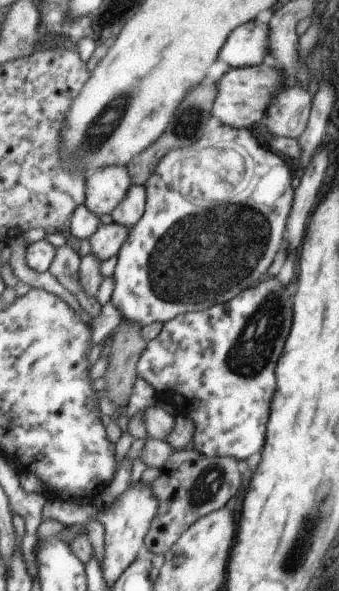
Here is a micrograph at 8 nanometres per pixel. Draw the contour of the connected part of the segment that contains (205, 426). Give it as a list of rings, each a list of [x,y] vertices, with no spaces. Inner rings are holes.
[[[276,278],[266,282],[262,279],[224,304],[174,317],[163,323],[162,330],[147,341],[136,367],[138,378],[153,384],[162,391],[162,396],[170,396],[170,400],[182,404],[182,412],[189,412],[188,417],[196,424],[192,440],[197,452],[208,458],[232,456],[248,462],[248,458],[260,450],[266,432],[270,400],[276,388],[274,366],[282,354],[292,326],[294,292],[294,288],[284,288]]]

